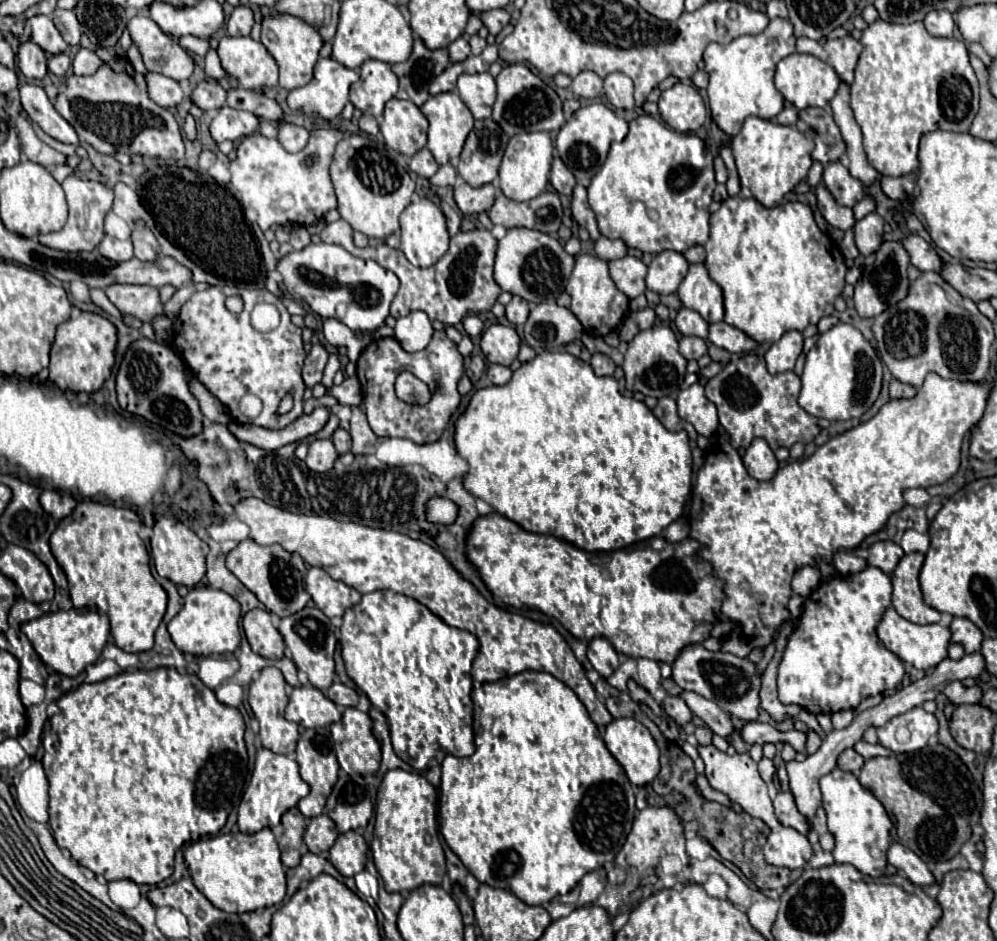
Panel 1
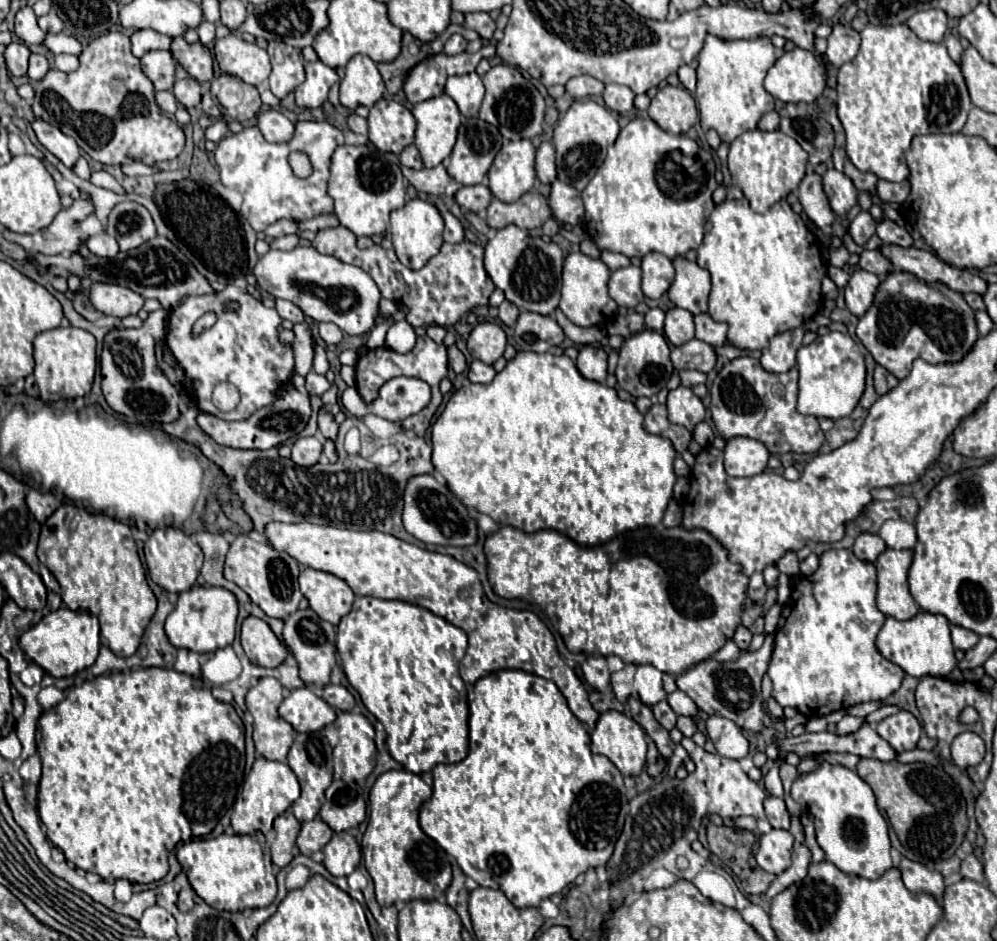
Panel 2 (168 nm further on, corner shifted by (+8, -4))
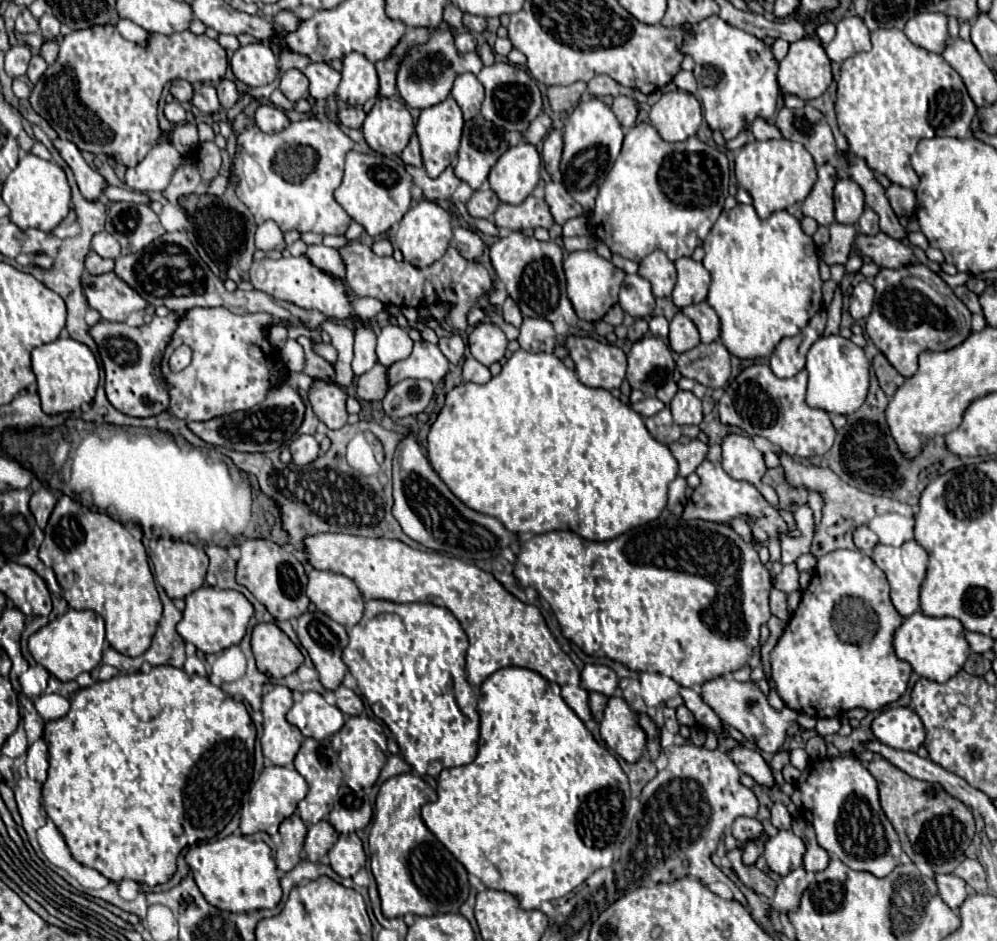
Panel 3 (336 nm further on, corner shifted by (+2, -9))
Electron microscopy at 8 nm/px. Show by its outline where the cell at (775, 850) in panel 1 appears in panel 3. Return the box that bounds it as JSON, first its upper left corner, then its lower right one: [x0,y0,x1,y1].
[763,830,805,878]

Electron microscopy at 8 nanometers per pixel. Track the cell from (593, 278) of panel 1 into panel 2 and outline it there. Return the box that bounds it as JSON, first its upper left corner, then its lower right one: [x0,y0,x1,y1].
[559,253,617,327]

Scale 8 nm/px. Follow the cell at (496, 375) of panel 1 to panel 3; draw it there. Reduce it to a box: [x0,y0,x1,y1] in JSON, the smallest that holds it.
[463,358,491,384]

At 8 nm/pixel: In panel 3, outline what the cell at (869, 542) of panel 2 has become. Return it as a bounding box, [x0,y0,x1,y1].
[853,526,879,554]

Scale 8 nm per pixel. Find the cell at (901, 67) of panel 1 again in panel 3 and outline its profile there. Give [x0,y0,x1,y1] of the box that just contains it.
[835,28,977,188]

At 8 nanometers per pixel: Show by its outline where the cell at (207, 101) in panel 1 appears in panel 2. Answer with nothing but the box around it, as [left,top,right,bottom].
[173,77,201,109]

